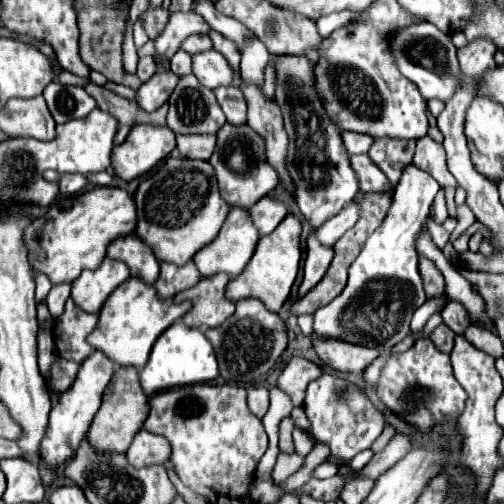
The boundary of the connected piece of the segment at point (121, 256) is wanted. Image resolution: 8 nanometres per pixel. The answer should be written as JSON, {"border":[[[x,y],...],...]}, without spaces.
{"border":[[[134,232],[112,240],[108,246],[108,258],[116,258],[128,264],[130,274],[140,276],[146,284],[154,284],[160,276],[160,262]]]}

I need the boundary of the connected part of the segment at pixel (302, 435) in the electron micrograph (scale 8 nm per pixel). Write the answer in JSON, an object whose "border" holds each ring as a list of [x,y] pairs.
{"border":[[[294,428],[292,436],[294,436],[294,450],[296,450],[296,454],[308,456],[310,450],[312,450],[312,446],[314,446],[312,440],[308,438],[308,434],[304,430],[300,430],[300,428]]]}

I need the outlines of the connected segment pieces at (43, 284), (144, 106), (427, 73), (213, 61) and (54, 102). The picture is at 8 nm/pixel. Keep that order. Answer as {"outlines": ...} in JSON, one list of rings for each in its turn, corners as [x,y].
{"outlines":[[[[36,276],[36,302],[44,302],[48,292],[50,292],[52,284],[48,284],[48,280],[44,280],[44,276]]],[[[158,70],[148,82],[144,82],[136,90],[138,108],[144,112],[154,112],[156,108],[160,108],[170,98],[176,84],[178,84],[178,78],[170,70],[164,70],[164,72]]],[[[428,22],[404,26],[404,28],[396,30],[392,36],[394,36],[394,40],[392,38],[388,40],[388,50],[392,52],[400,74],[406,76],[408,80],[412,80],[420,88],[420,92],[426,100],[430,100],[430,98],[448,100],[448,96],[452,96],[452,90],[456,86],[456,74],[458,74],[456,48],[454,48],[450,36],[444,36],[444,32],[440,32],[436,26],[432,26]]],[[[206,50],[192,56],[192,74],[206,88],[228,86],[234,82],[234,70],[218,50]]],[[[50,82],[44,88],[44,98],[56,124],[64,124],[74,118],[84,118],[96,108],[94,98],[88,96],[84,88],[64,86],[60,82]]]]}

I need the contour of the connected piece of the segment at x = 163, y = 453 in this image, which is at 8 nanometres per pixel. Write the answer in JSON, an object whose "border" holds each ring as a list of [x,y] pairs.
{"border":[[[140,430],[134,436],[126,456],[136,468],[148,466],[148,464],[164,464],[170,456],[168,440],[164,440],[164,436],[152,434],[148,430]]]}

